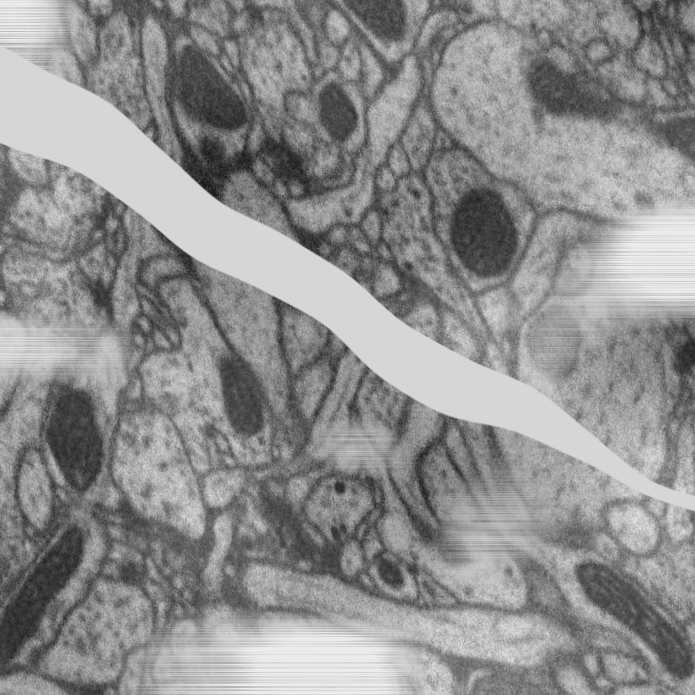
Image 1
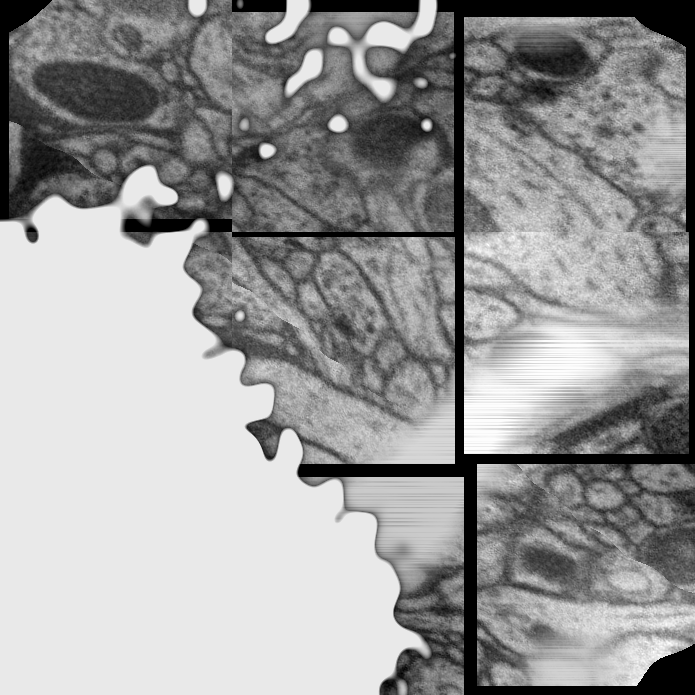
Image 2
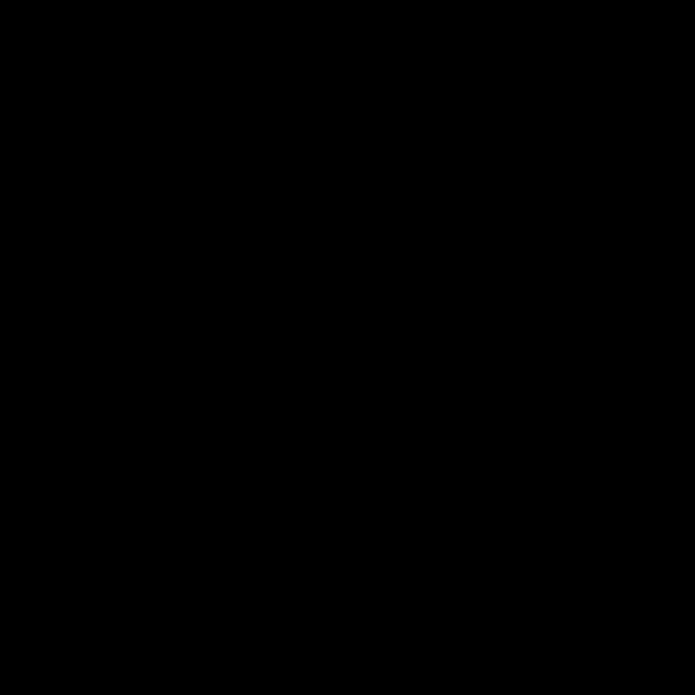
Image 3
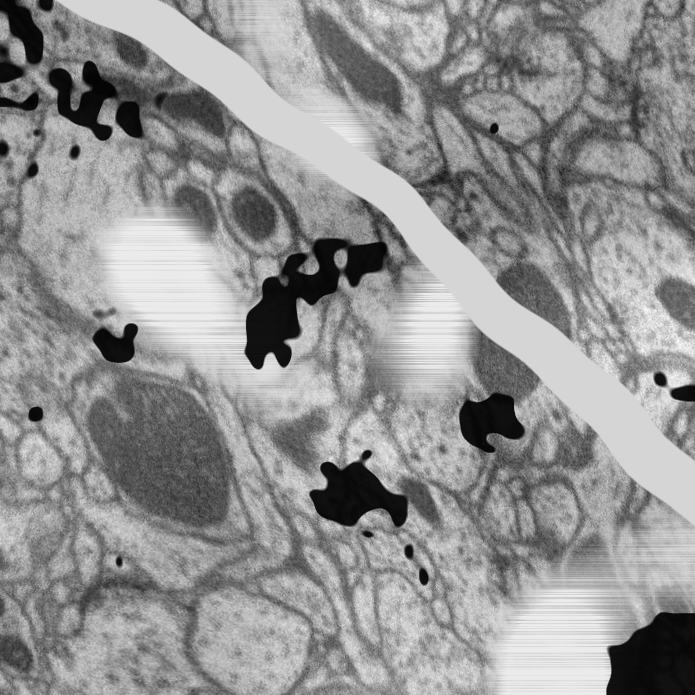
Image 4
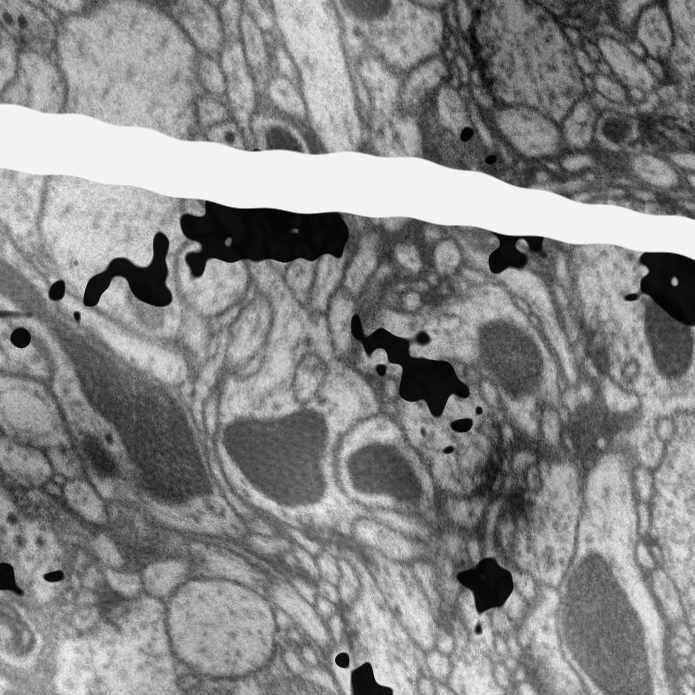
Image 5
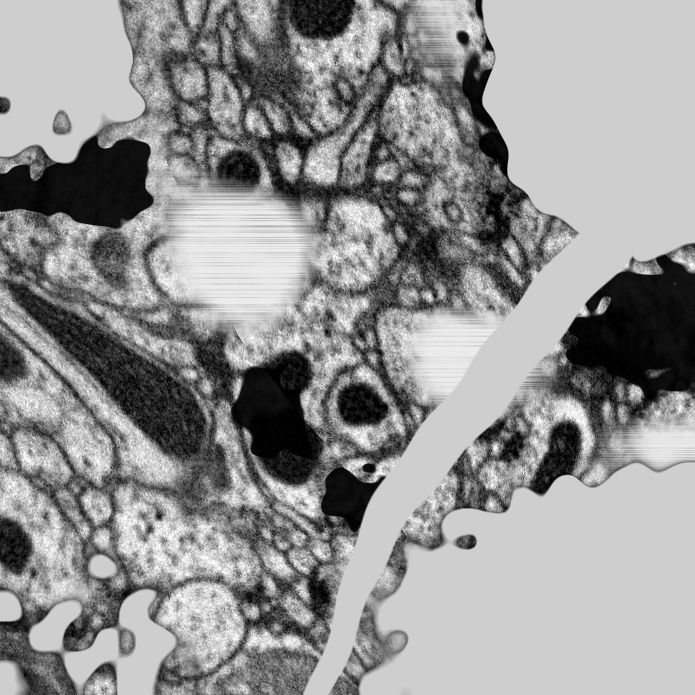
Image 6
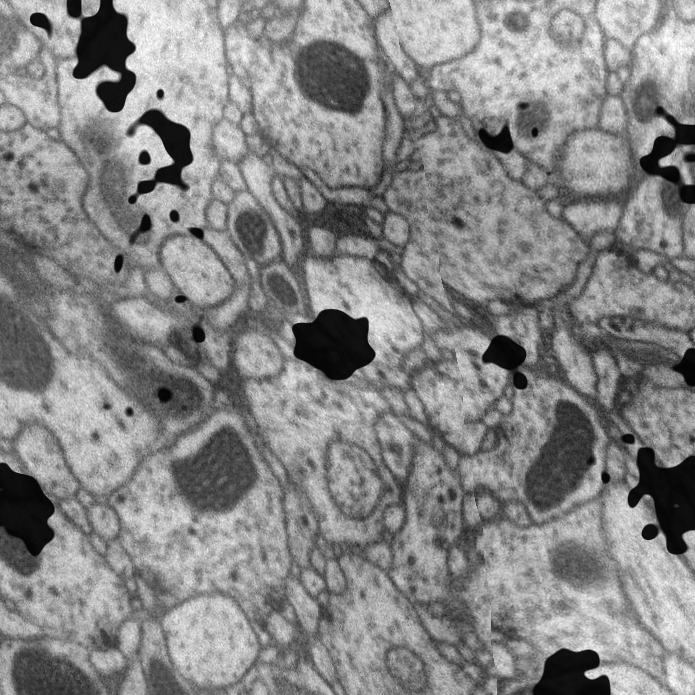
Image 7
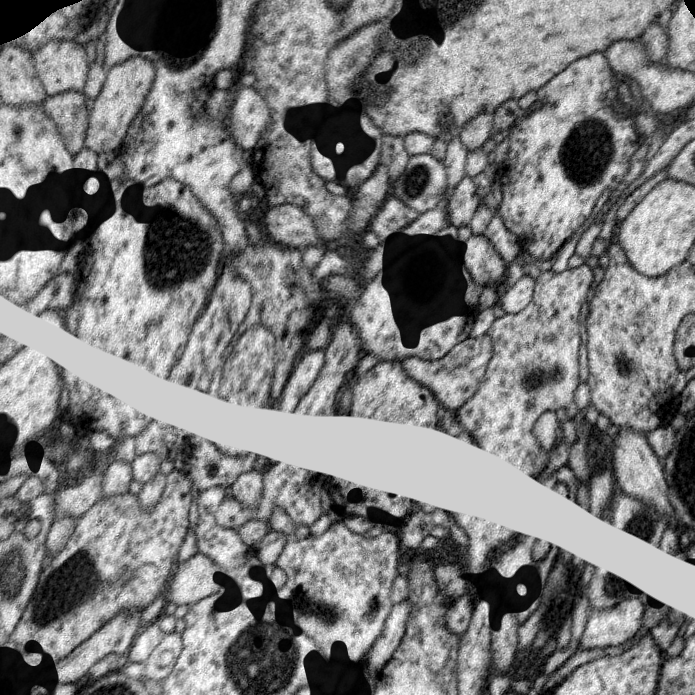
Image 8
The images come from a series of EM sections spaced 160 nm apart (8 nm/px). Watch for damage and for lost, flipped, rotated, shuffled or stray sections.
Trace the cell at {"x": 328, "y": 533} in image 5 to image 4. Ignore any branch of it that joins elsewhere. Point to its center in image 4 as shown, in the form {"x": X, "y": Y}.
{"x": 297, "y": 444}

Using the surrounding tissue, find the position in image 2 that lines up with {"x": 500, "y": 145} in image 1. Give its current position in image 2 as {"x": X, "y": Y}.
{"x": 272, "y": 120}

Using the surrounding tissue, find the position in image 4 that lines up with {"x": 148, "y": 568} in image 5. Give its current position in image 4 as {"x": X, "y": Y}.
{"x": 161, "y": 578}

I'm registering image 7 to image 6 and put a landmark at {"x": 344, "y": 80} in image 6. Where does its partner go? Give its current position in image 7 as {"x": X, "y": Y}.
{"x": 359, "y": 148}

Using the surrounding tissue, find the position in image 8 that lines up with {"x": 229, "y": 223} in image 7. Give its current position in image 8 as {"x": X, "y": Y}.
{"x": 417, "y": 158}

